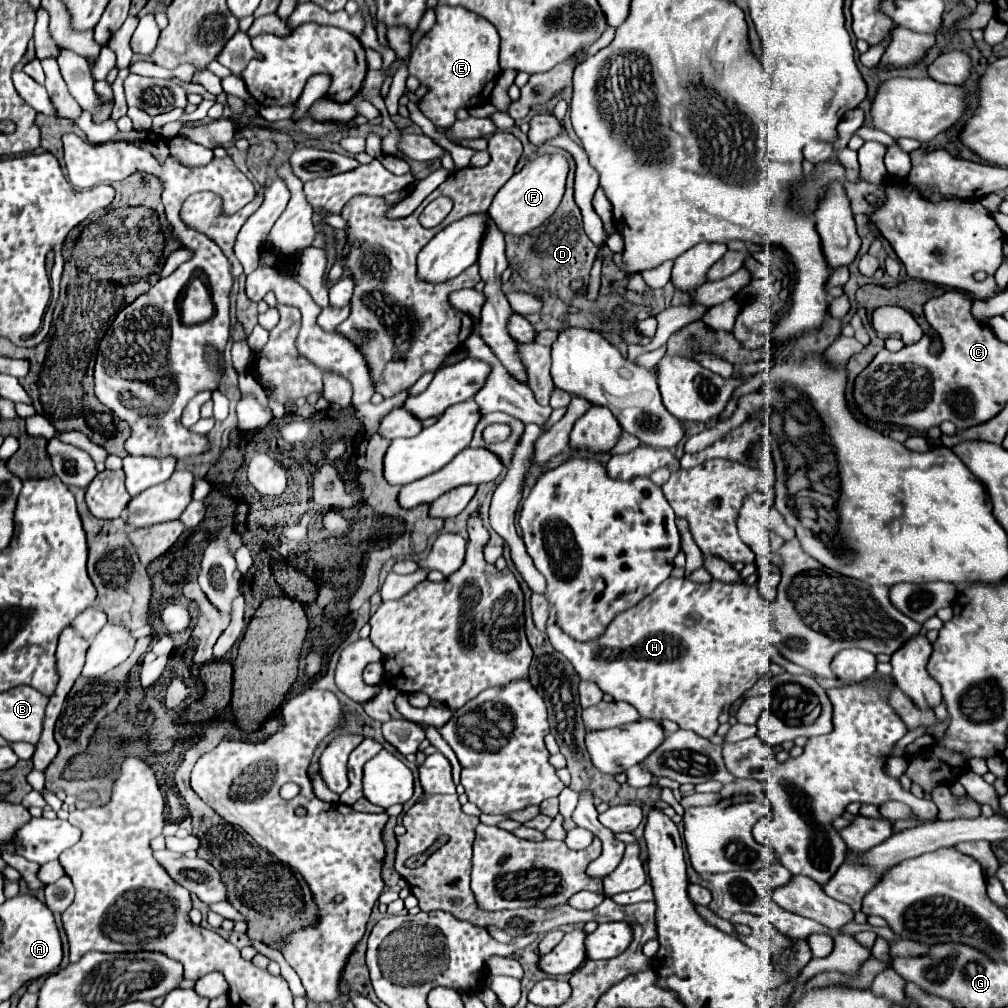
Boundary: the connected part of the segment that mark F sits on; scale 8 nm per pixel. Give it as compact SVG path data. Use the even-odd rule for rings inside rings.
M544 154L534 160L528 160L526 166L516 172L494 196L488 214L504 234L512 236L522 236L538 228L548 216L554 214L558 208L562 196L564 196L564 186L566 186L566 174L568 174L568 162L562 154Z

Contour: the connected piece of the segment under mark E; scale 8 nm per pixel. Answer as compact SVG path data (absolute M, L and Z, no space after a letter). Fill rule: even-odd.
M436 6L436 24L418 42L408 62L408 72L428 88L420 98L418 108L432 124L454 124L460 108L474 108L490 100L490 92L502 72L498 64L498 44L500 36L494 24L476 12L468 12L462 6Z

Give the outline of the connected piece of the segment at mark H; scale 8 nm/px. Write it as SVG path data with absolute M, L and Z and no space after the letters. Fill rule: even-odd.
M666 578L640 604L620 612L604 630L604 634L590 642L578 642L560 626L556 612L550 612L546 634L552 646L562 652L582 680L592 680L602 692L614 700L632 704L642 718L672 720L684 730L692 730L702 738L712 738L720 726L718 714L726 704L736 702L750 690L760 676L768 674L772 658L766 642L766 608L768 602L760 596L756 586L724 584L710 580L696 584L686 578Z

